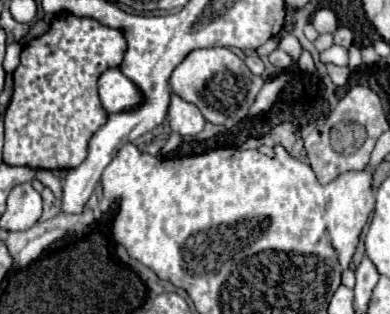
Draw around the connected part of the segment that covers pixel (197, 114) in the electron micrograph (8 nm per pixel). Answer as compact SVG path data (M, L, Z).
M172 94L168 116L170 116L170 128L182 136L202 132L204 124L206 124L206 120L204 120L202 112L196 108L196 104L182 100L178 94Z

